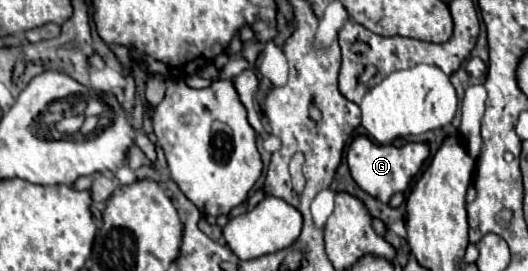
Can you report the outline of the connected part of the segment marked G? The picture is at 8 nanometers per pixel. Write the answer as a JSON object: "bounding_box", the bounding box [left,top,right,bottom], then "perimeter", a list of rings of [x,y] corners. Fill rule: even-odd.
{"bounding_box":[347,135,429,203],"perimeter":[[[357,135],[347,151],[351,177],[365,193],[369,193],[381,203],[389,203],[389,199],[395,193],[405,193],[411,181],[415,179],[415,175],[421,171],[427,157],[429,157],[429,145],[425,141],[395,147],[395,145],[377,145],[367,135]]]}

